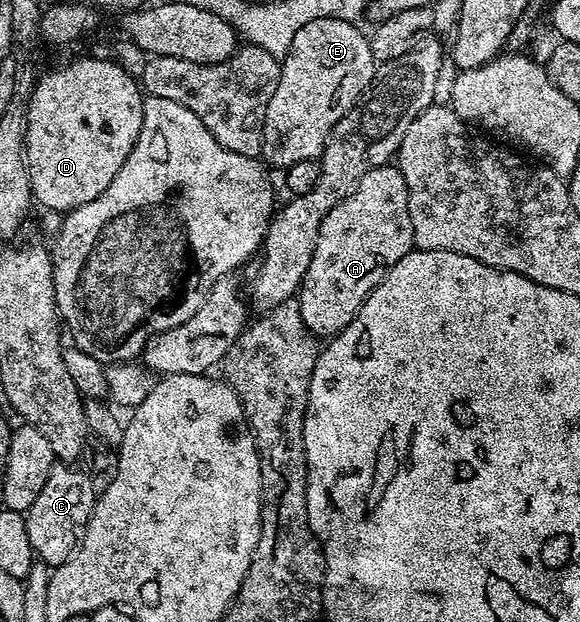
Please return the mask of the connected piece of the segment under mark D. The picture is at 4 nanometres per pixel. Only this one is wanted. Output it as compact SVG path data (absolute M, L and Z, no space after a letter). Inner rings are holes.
M85 56L82 60L73 60L70 64L65 64L62 68L47 73L46 76L38 75L33 86L33 93L29 99L29 109L25 111L27 126L23 137L25 167L29 170L29 190L32 199L36 203L38 200L42 209L68 214L73 209L99 198L99 194L103 194L103 190L107 190L107 186L111 186L111 178L115 178L115 174L119 174L119 166L123 166L123 162L127 162L127 154L131 154L131 150L139 138L139 130L143 126L144 105L143 89L140 83L110 58L100 60L97 56Z

